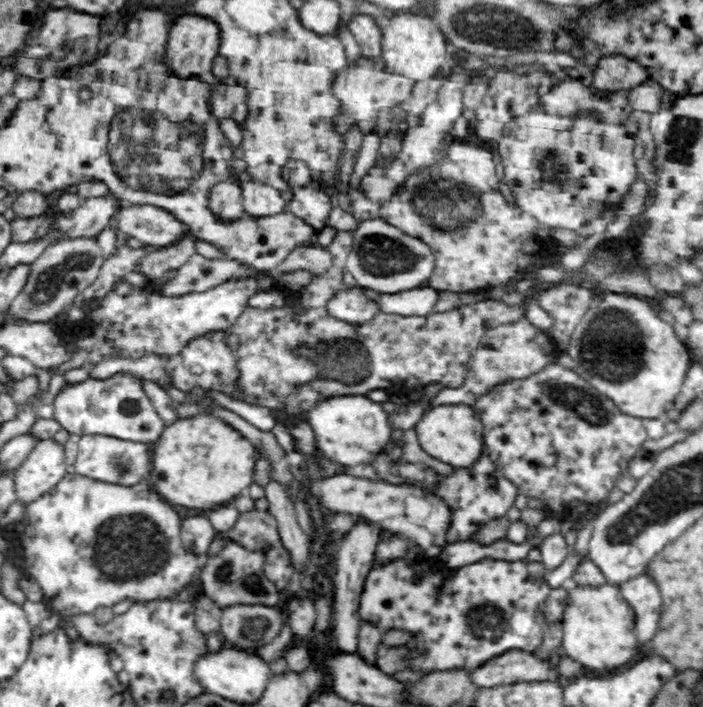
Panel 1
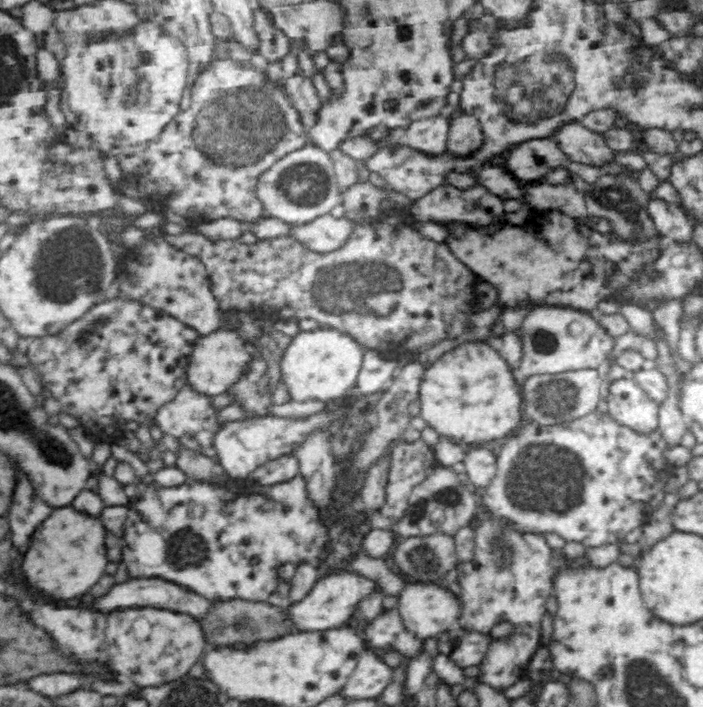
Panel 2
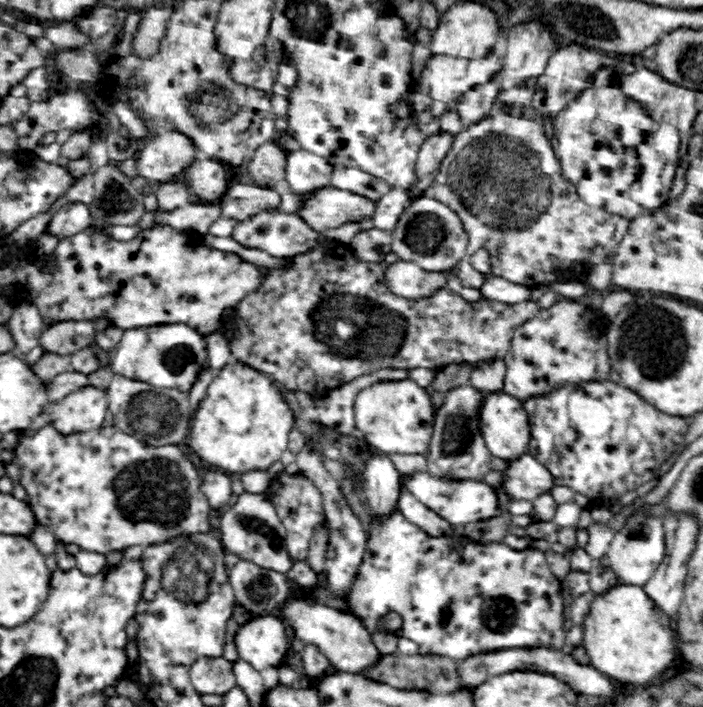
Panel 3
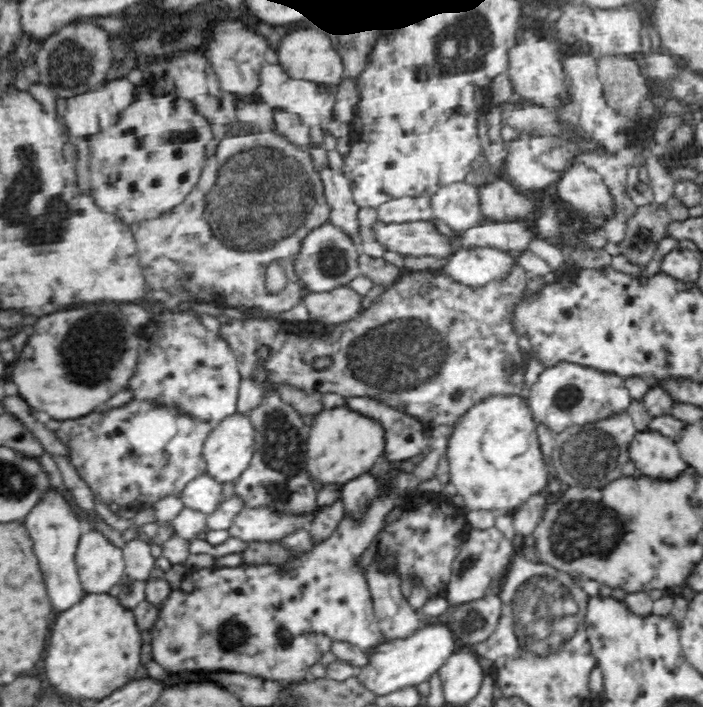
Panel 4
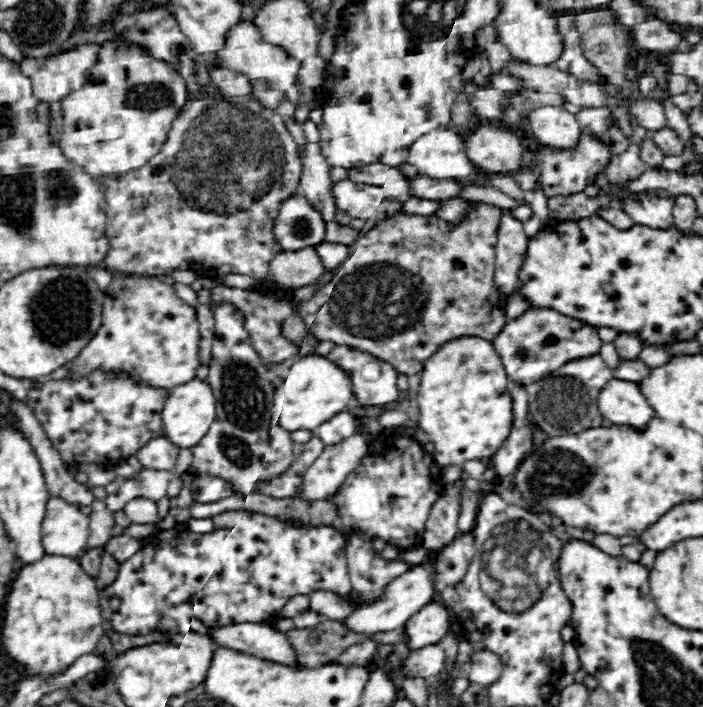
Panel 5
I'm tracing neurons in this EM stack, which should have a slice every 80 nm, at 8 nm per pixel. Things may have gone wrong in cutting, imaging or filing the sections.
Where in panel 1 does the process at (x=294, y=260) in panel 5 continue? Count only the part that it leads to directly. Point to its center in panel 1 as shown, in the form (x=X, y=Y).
(x=351, y=305)

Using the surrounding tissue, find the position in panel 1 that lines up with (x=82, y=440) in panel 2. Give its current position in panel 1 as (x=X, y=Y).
(x=592, y=519)

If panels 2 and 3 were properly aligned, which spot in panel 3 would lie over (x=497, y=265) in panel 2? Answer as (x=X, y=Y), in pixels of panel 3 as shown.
(x=227, y=291)

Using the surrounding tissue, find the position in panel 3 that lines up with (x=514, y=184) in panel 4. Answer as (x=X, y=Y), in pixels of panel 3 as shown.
(x=246, y=148)

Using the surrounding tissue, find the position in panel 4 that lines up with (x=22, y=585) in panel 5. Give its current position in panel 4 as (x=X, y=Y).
(x=59, y=626)

